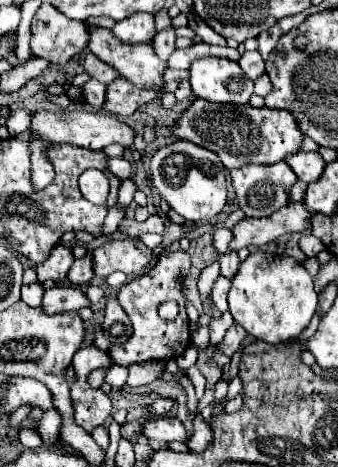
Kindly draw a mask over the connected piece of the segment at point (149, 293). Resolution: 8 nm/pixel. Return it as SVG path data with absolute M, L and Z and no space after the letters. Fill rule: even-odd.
M161 250L157 264L147 274L131 280L119 288L117 300L129 316L135 332L129 338L129 342L125 342L125 344L121 344L121 346L111 344L109 356L113 358L115 364L131 366L131 364L141 364L141 362L149 362L149 360L169 360L169 358L177 358L191 346L191 330L189 330L185 298L183 298L181 286L177 284L177 276L179 276L179 272L183 272L183 268L189 268L187 252ZM163 300L175 300L179 304L181 310L179 310L177 320L165 322L159 318L157 306Z

